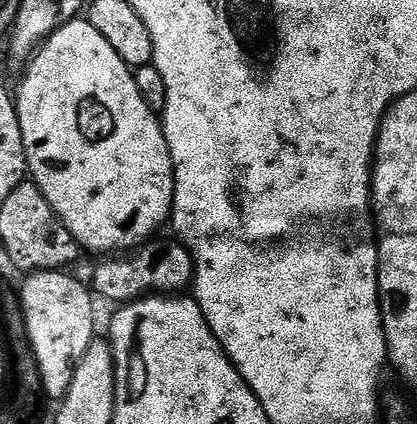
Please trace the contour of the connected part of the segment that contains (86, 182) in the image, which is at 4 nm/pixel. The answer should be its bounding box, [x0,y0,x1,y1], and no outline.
[16,18,174,257]

